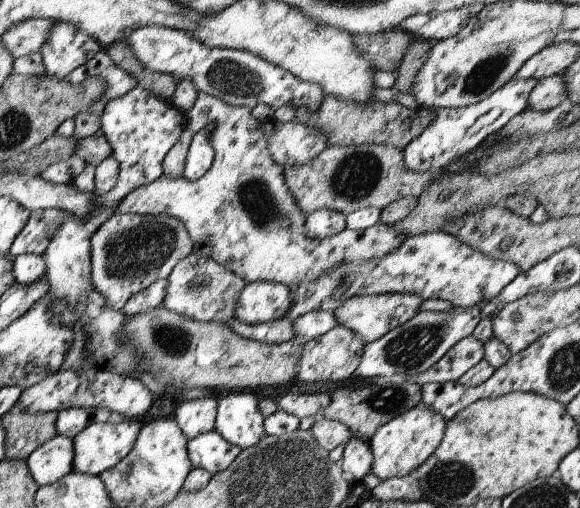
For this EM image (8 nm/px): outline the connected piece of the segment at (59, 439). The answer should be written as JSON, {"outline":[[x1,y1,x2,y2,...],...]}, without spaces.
{"outline":[[55,435,36,448,26,460,29,472,38,487,60,481,73,472,75,443,71,438]]}

